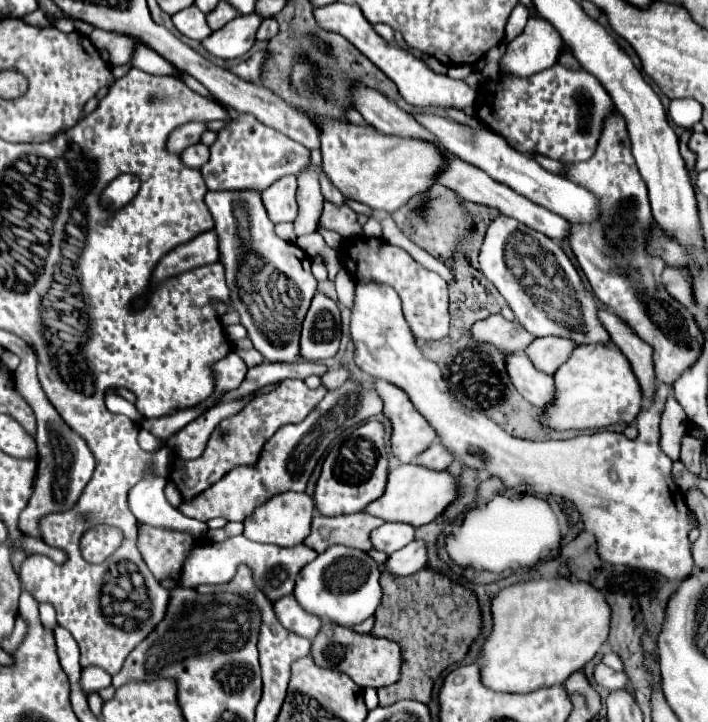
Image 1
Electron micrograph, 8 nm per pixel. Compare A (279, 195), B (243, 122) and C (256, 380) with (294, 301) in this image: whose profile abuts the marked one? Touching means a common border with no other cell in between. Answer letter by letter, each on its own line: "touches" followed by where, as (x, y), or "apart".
A: touches (265, 209)
B: touches (235, 190)
C: touches (280, 361)

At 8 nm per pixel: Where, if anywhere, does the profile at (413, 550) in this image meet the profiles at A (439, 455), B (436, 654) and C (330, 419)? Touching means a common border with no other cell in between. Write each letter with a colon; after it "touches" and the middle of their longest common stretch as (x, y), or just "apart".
A: apart
B: touches (403, 575)
C: apart

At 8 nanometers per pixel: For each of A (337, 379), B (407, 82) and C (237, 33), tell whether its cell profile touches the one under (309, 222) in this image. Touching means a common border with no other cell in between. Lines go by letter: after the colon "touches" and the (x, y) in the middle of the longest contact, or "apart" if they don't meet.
A: apart
B: apart
C: apart

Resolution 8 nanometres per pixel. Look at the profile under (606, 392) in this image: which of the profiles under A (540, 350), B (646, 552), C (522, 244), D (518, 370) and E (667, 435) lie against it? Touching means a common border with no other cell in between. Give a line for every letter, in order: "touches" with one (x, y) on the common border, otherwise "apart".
A: touches (564, 361)
B: touches (593, 430)
C: touches (593, 342)
D: touches (554, 395)
E: apart

